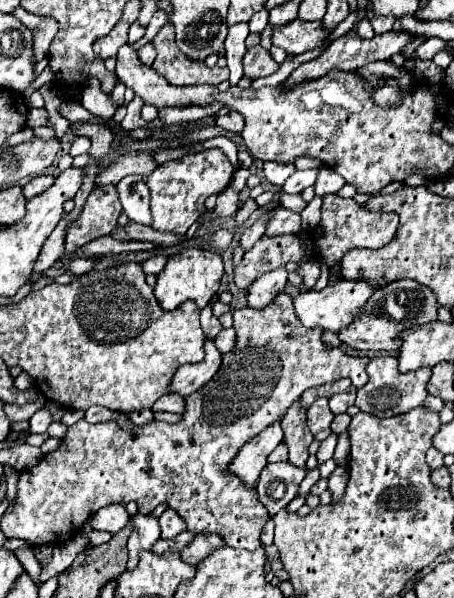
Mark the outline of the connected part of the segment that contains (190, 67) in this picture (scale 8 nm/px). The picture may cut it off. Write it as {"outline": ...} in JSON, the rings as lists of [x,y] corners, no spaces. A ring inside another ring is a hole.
{"outline":[[[165,24],[159,30],[159,34],[153,38],[153,46],[157,50],[153,68],[175,86],[191,86],[191,84],[217,86],[229,78],[229,70],[221,70],[217,66],[207,68],[203,62],[191,62],[185,54],[179,54],[171,24]]]}

